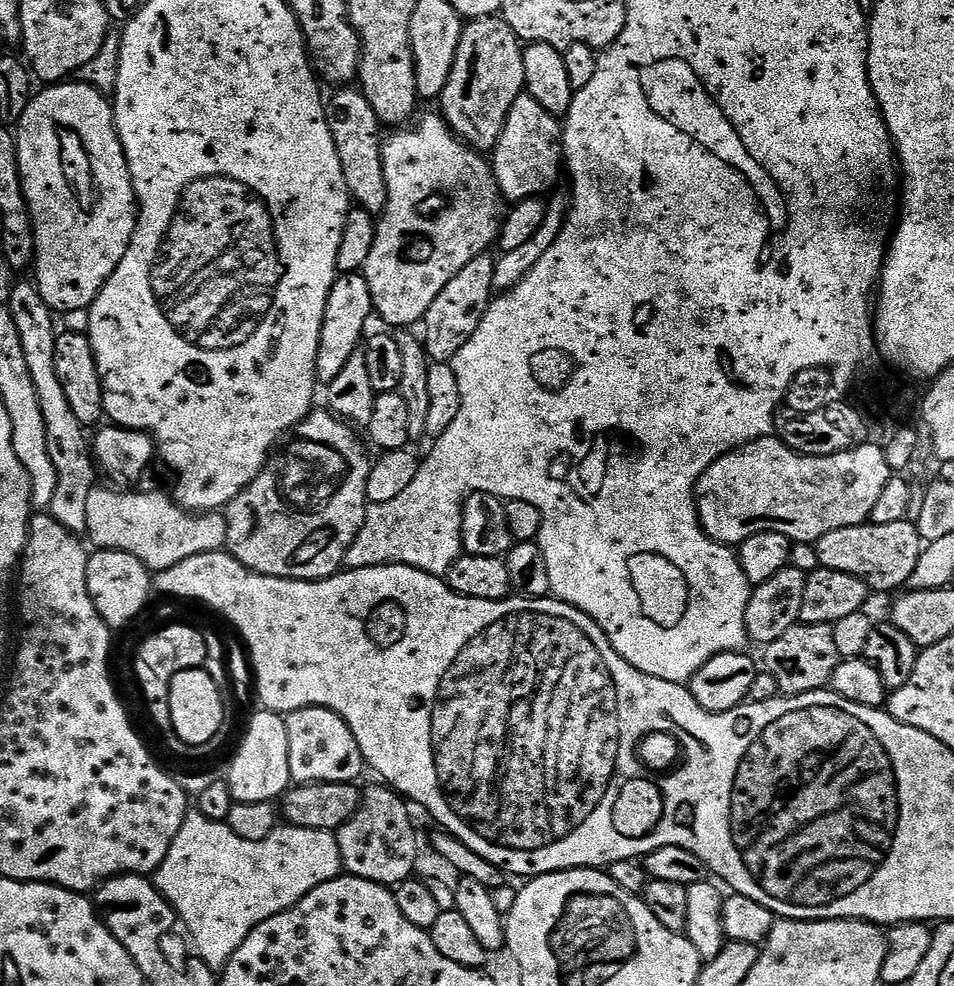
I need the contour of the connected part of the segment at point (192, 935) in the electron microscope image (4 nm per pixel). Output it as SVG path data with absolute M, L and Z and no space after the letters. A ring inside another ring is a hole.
M192 810L182 822L182 830L178 830L178 838L174 838L170 854L166 854L166 858L162 858L162 866L156 868L154 883L168 900L168 905L176 911L179 923L184 923L183 931L195 955L209 968L220 970L258 925L274 918L274 914L290 910L290 906L294 906L310 890L322 886L322 882L330 882L341 875L340 852L320 848L320 840L328 840L328 848L338 848L334 846L336 838L331 832L291 826L277 827L262 842L246 842L246 838L238 838L227 823L208 820L199 810Z

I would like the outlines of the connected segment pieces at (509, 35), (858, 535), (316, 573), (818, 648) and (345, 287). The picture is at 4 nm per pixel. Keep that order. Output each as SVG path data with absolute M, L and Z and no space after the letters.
M499 15L467 21L450 78L438 97L439 111L452 135L481 154L491 153L502 134L510 106L524 91L524 48L512 27Z
M911 519L886 522L886 526L869 522L834 530L816 541L815 546L821 568L842 570L842 574L854 574L854 578L862 578L862 582L866 582L866 586L873 593L895 593L903 589L918 565L922 551L920 531Z
M313 410L309 412L307 418L303 420L297 428L293 428L290 435L269 455L264 463L264 468L256 477L248 483L248 486L241 490L236 497L228 504L226 509L226 519L228 522L228 543L227 551L232 553L232 557L242 566L246 566L251 572L257 572L263 576L273 576L283 580L325 580L336 572L341 571L346 550L358 538L358 530L362 530L362 522L365 518L367 508L366 482L368 481L368 469L370 459L364 453L365 441L355 436L353 425L343 421L338 416L332 415L327 410Z
M795 624L778 638L778 642L767 645L763 652L763 671L774 674L774 682L778 682L780 692L785 696L805 696L808 692L827 689L842 659L834 643L831 624Z
M350 272L337 275L330 290L330 298L326 302L326 314L322 318L322 334L316 359L316 378L321 385L327 386L334 382L334 378L338 378L338 374L342 374L342 366L346 366L346 362L350 362L352 355L361 347L366 336L364 327L373 316L370 286L363 274Z

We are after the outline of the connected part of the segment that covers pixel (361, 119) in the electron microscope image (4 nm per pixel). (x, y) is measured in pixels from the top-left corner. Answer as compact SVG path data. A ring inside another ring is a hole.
M340 86L326 100L330 134L338 150L338 162L342 162L342 174L346 178L348 193L353 201L367 212L379 214L388 201L386 174L384 173L384 149L382 147L382 125L378 114L366 102L366 94L356 86Z

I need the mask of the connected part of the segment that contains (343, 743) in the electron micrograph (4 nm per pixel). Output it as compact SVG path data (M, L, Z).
M303 708L284 716L286 742L290 742L290 774L296 784L359 781L366 772L364 755L348 723L328 708Z

